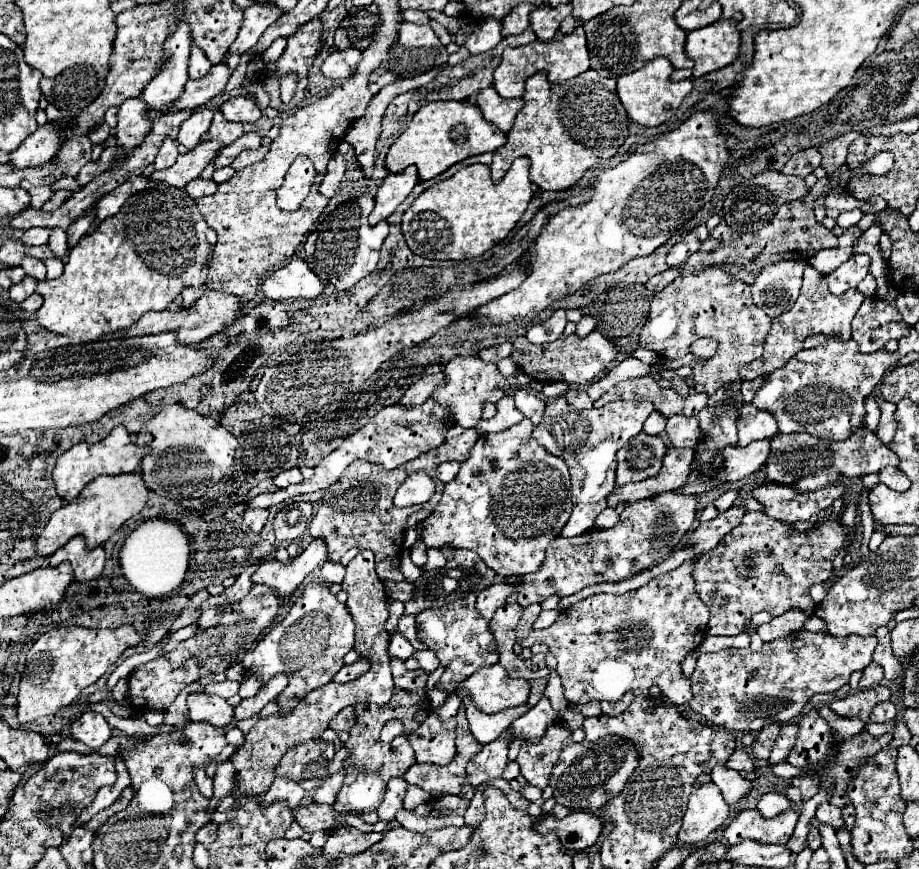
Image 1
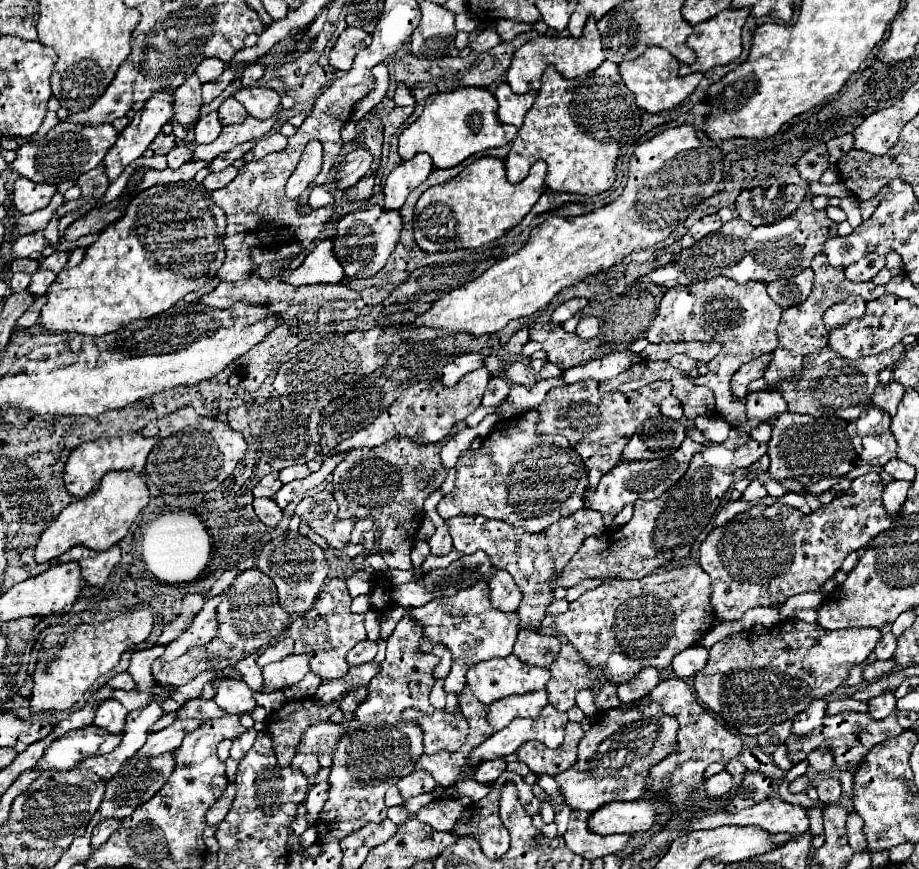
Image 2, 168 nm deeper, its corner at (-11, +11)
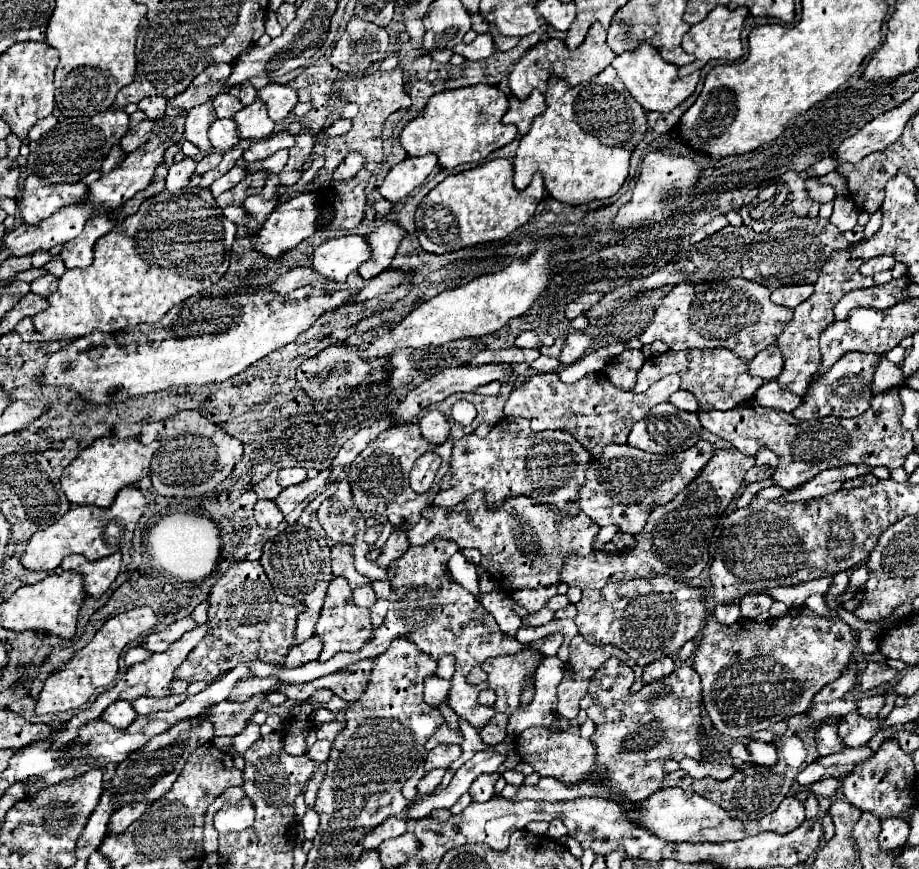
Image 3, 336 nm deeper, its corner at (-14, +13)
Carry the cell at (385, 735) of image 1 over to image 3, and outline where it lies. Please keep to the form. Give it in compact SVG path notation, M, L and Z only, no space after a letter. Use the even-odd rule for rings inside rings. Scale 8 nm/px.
M443 724L425 744L425 750L433 750L437 744L461 744L463 736L461 732L453 732L447 724Z

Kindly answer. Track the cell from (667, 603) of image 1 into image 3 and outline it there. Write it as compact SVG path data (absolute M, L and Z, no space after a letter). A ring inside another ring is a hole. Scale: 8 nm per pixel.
M657 576L651 580L631 580L625 584L607 584L601 590L583 590L583 598L575 604L577 606L577 616L575 624L579 628L579 634L585 640L591 640L591 644L611 644L627 652L639 666L647 666L659 656L675 656L679 648L695 638L701 630L703 624L709 616L709 610L703 606L705 592L703 588L691 588L685 582L671 580L669 576Z

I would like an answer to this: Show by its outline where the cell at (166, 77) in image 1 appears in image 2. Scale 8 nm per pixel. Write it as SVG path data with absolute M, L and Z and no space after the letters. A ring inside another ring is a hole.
M196 74L188 76L182 86L178 86L172 96L174 96L174 120L180 122L184 128L188 128L192 122L198 120L198 110L202 106L202 96L200 96L200 80Z

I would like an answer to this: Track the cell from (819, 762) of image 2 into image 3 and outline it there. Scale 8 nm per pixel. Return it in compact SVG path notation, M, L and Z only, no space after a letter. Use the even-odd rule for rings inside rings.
M827 724L819 726L815 730L815 740L817 740L817 750L821 756L835 754L843 750L843 744L839 744L839 734L837 734L837 724Z

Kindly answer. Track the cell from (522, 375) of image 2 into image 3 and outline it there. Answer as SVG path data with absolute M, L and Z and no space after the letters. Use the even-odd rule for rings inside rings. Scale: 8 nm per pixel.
M501 364L447 368L411 390L407 398L397 406L393 416L399 420L399 424L407 424L407 420L417 418L421 410L427 408L427 404L441 402L455 392L473 392L477 386L499 380L505 374L507 372Z

